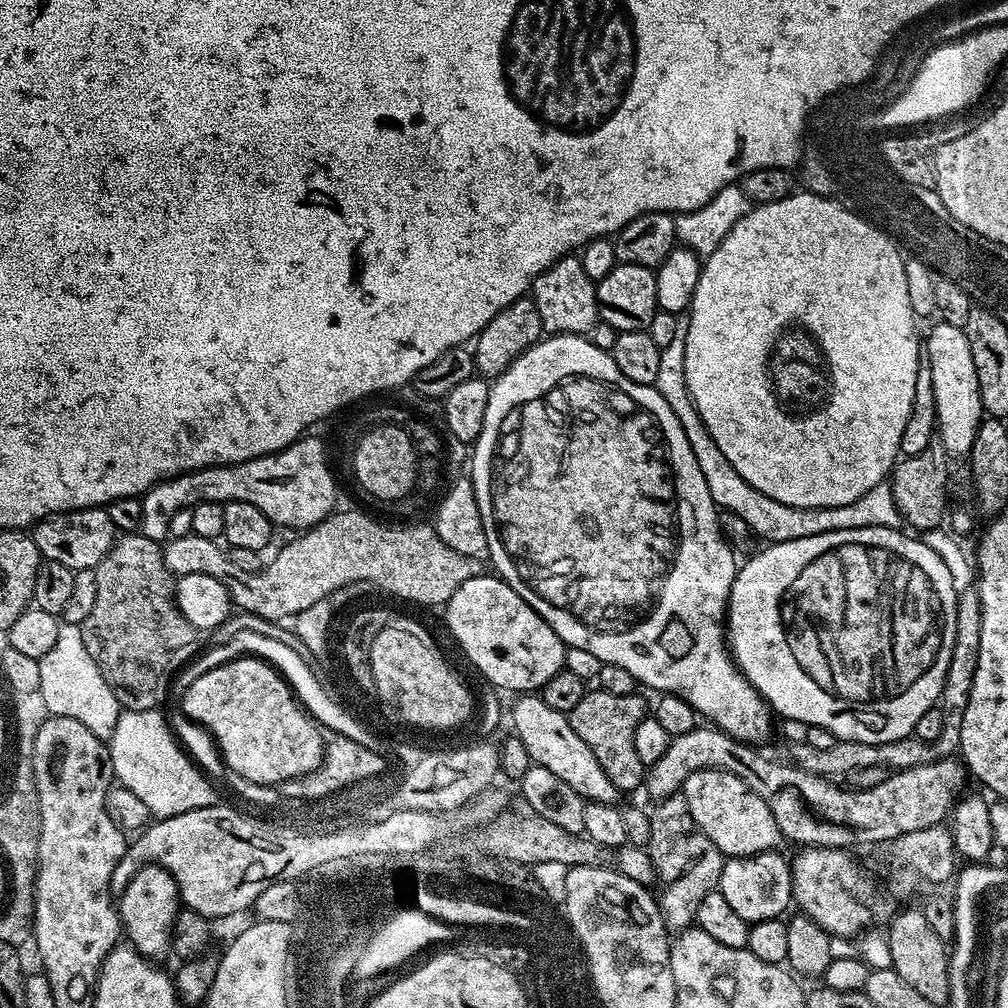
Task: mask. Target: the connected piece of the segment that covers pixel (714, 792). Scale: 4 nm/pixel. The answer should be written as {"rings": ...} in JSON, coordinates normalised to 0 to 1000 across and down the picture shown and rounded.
{"rings":[[[703,762],[692,764],[681,772],[677,789],[694,825],[700,827],[719,850],[751,849],[753,845],[767,844],[770,836],[775,836],[774,824],[760,796],[728,768]]]}

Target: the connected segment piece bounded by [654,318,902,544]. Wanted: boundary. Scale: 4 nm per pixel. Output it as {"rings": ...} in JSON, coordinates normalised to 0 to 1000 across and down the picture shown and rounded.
{"rings":[[[672,316],[669,323],[669,335],[665,343],[655,347],[657,360],[653,362],[653,375],[649,384],[661,395],[665,407],[673,415],[677,427],[681,431],[681,438],[685,438],[685,446],[688,446],[688,454],[692,454],[692,466],[696,466],[696,474],[700,474],[700,482],[704,486],[704,494],[711,505],[727,508],[740,518],[747,533],[755,532],[758,538],[775,540],[792,534],[804,534],[808,530],[819,530],[827,526],[851,526],[852,524],[893,524],[895,517],[893,507],[887,498],[884,479],[878,478],[867,482],[867,486],[859,486],[855,494],[843,498],[839,502],[823,502],[822,504],[789,504],[776,498],[768,498],[768,494],[758,492],[748,482],[744,482],[720,458],[720,450],[712,446],[708,435],[700,427],[692,407],[683,390],[681,371],[679,370],[679,352],[681,351],[682,316]]]}

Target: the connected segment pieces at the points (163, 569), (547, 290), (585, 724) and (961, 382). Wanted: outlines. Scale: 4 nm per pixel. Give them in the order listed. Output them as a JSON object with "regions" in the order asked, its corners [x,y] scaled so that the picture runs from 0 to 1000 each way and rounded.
{"regions":[[[[138,528],[120,531],[96,562],[95,571],[96,593],[89,611],[81,618],[82,637],[89,649],[95,652],[108,676],[116,684],[124,683],[131,689],[130,697],[136,703],[158,703],[159,697],[167,690],[171,670],[199,646],[200,633],[200,627],[179,608],[175,599],[175,575],[163,557],[163,545],[156,537],[140,532]]],[[[574,253],[559,254],[554,260],[546,263],[537,274],[533,274],[528,281],[526,295],[533,304],[541,330],[582,331],[592,319],[591,282],[582,274]]],[[[598,685],[580,686],[577,696],[569,700],[569,704],[563,707],[563,718],[569,728],[581,736],[593,760],[601,768],[603,777],[607,778],[616,787],[627,786],[636,781],[641,770],[640,759],[636,758],[633,748],[629,748],[628,728],[641,709],[639,694],[635,688],[613,690]]],[[[929,319],[921,329],[921,337],[919,333],[919,356],[923,359],[923,375],[927,379],[929,429],[933,441],[940,447],[941,453],[959,453],[978,410],[970,391],[970,367],[966,367],[966,355],[956,326]]]]}

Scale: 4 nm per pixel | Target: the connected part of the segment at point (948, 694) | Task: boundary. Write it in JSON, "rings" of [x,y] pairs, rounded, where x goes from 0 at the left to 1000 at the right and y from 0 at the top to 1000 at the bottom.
{"rings":[[[967,582],[960,583],[948,592],[948,624],[946,625],[946,645],[942,649],[942,661],[938,661],[937,686],[935,688],[935,705],[937,707],[937,723],[925,738],[912,738],[910,742],[885,742],[889,746],[889,754],[902,762],[922,758],[928,754],[944,752],[951,747],[952,732],[956,729],[954,712],[958,708],[958,696],[962,696],[962,685],[966,681],[966,665],[970,665],[970,645],[974,625],[970,621],[972,609],[972,588]]]}

